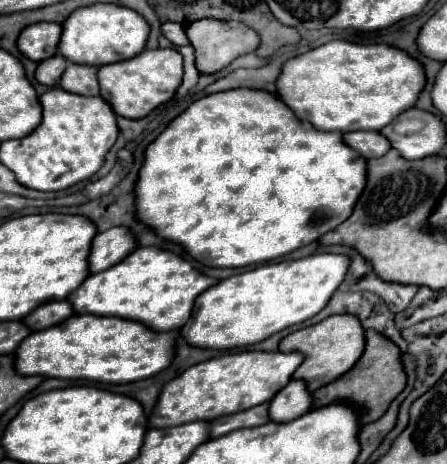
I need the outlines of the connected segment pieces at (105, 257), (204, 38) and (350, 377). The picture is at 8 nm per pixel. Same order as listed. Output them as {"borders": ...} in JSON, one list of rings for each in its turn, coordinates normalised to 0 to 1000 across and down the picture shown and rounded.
{"borders":[[[[255,487],[237,500],[215,504],[206,517],[201,582],[215,591],[264,569],[295,539],[304,539],[304,530],[304,513],[282,487]]],[[[474,39],[461,43],[438,43],[416,60],[416,78],[425,86],[425,95],[434,99],[434,116],[438,116],[438,147],[452,159],[479,159],[488,151],[497,151],[501,142],[510,142],[523,125],[541,121],[541,116],[559,116],[577,103],[577,73],[546,56],[541,47],[488,47]]],[[[819,711],[819,754],[796,789],[765,815],[702,845],[702,879],[729,875],[747,862],[774,862],[805,884],[805,909],[828,914],[846,905],[872,875],[872,866],[908,836],[908,802],[895,767],[895,750],[841,711]]]]}

